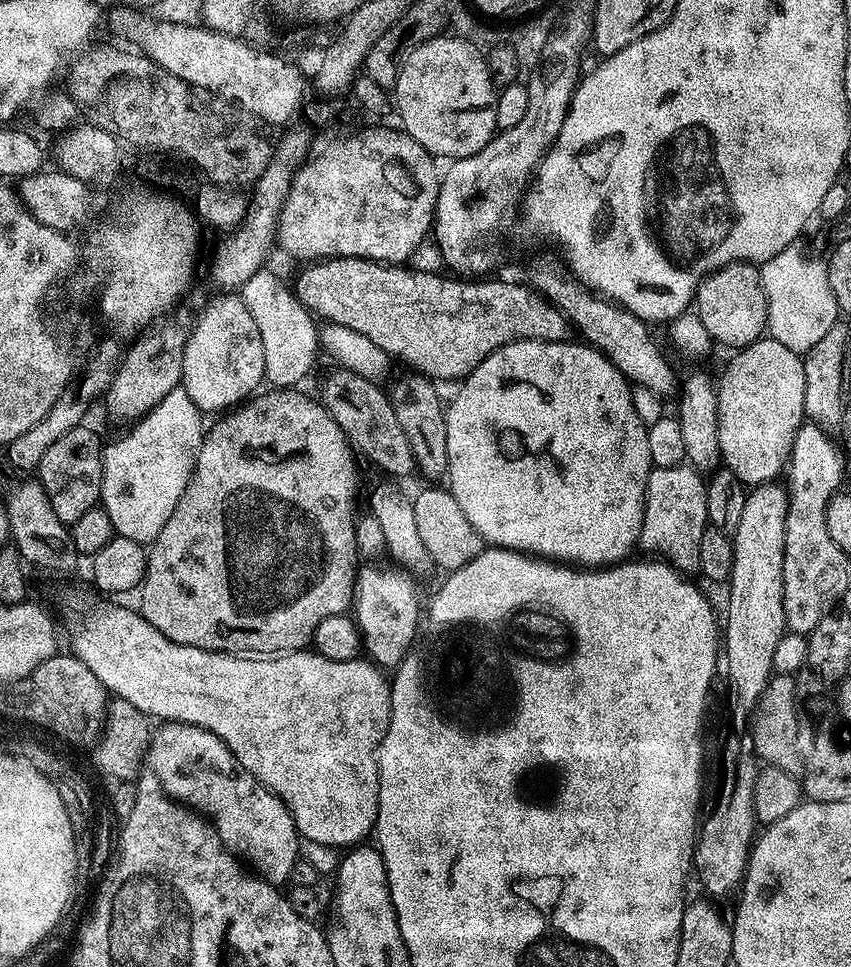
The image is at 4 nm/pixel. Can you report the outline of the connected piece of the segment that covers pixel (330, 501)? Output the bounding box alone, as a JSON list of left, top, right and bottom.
[138,388,358,654]

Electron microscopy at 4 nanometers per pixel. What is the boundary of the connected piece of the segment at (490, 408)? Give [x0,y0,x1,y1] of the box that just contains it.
[446,340,652,570]

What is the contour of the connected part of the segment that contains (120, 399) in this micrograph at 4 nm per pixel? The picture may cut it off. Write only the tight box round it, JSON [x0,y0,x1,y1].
[102,327,185,426]

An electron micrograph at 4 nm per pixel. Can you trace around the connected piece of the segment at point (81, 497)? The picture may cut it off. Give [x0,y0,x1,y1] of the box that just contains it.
[38,423,104,526]

